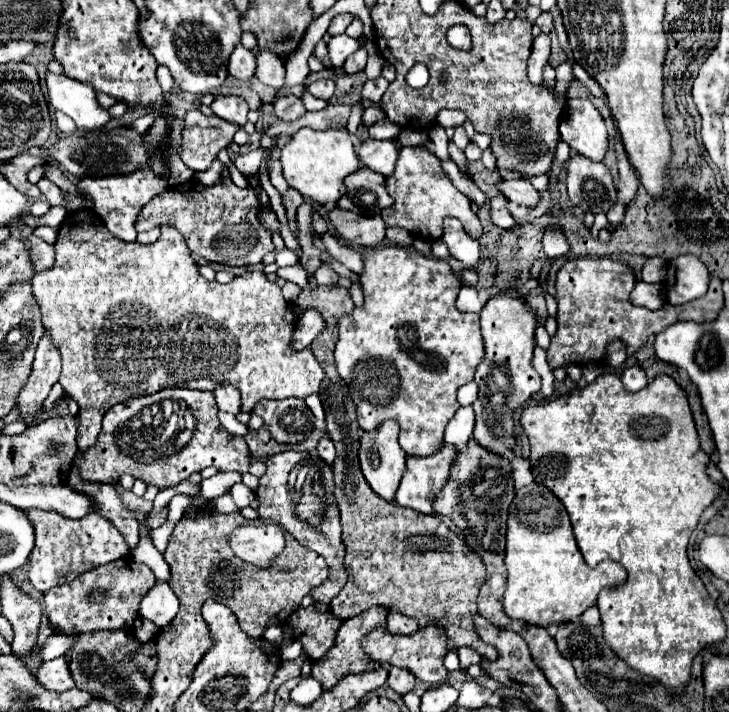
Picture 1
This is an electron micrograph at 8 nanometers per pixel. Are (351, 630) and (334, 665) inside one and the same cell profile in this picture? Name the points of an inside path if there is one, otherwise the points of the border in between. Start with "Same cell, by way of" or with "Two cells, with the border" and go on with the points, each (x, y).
Same cell, by way of (340, 670)

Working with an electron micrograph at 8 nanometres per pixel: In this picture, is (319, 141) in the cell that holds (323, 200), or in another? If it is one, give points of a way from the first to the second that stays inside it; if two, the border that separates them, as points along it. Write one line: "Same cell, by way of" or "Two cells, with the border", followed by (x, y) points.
Same cell, by way of (325, 171)

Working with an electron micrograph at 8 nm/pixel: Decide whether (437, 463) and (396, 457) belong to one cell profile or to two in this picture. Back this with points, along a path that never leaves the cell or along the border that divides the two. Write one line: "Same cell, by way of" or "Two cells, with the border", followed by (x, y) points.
Two cells, with the border (395, 503), (396, 492), (398, 491), (402, 476), (404, 475), (406, 469), (407, 455)

